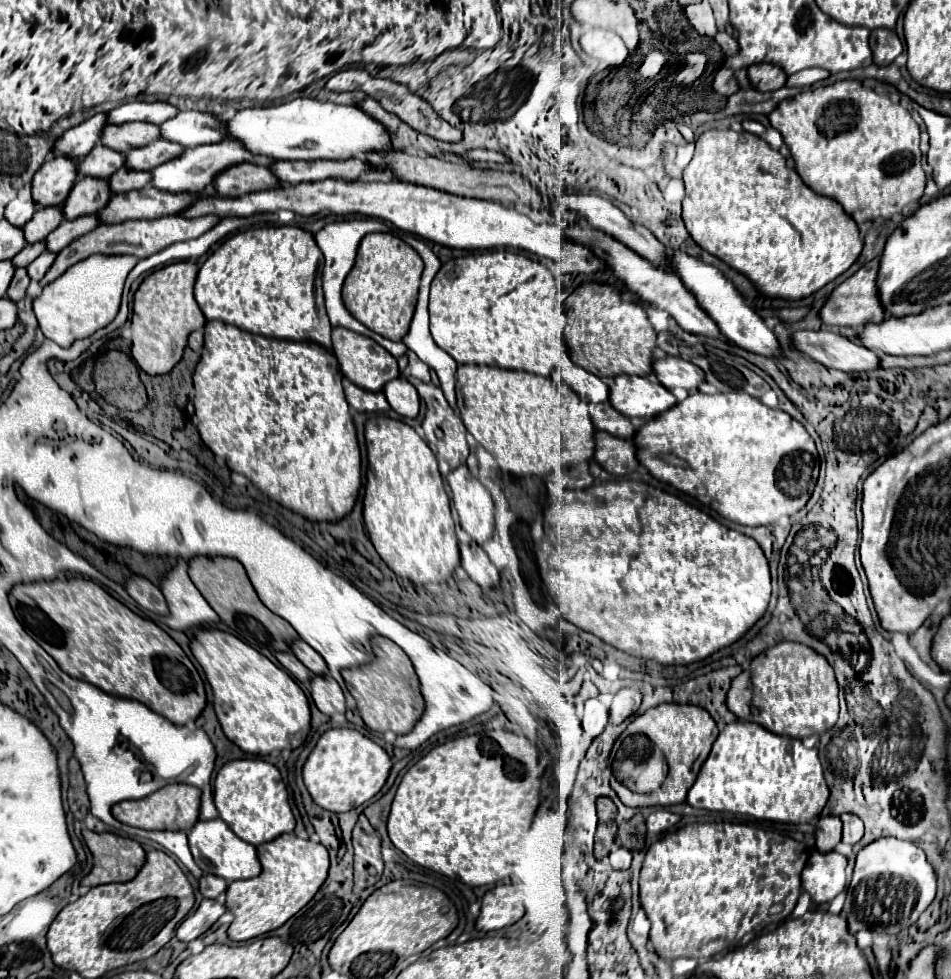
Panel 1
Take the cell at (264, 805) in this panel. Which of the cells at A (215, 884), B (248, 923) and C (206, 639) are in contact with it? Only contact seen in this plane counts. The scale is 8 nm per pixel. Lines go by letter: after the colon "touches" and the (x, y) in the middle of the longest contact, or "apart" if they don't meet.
A: apart
B: touches (275, 838)
C: touches (257, 756)

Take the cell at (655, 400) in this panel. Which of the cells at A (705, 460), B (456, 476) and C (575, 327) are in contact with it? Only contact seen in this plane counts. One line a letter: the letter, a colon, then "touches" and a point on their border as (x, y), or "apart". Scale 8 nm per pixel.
A: touches (661, 412)
B: apart
C: touches (631, 374)

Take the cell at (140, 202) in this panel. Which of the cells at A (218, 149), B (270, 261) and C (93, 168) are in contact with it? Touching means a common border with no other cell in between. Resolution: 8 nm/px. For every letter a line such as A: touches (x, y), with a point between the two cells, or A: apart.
A: touches (168, 192)
B: apart
C: apart

